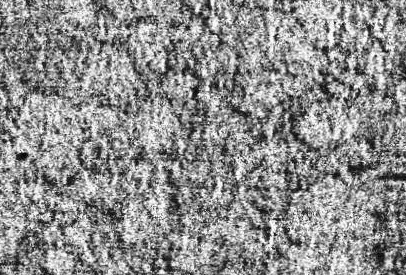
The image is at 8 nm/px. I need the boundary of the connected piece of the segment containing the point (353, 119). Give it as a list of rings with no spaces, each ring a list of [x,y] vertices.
[[[324,97],[318,101],[312,101],[294,121],[292,121],[292,131],[294,135],[304,141],[306,145],[310,145],[312,149],[330,149],[338,143],[342,143],[344,139],[352,137],[356,127],[360,125],[360,119],[364,117],[364,113],[368,111],[370,101],[366,97],[358,97],[358,99],[336,99],[336,97]]]

